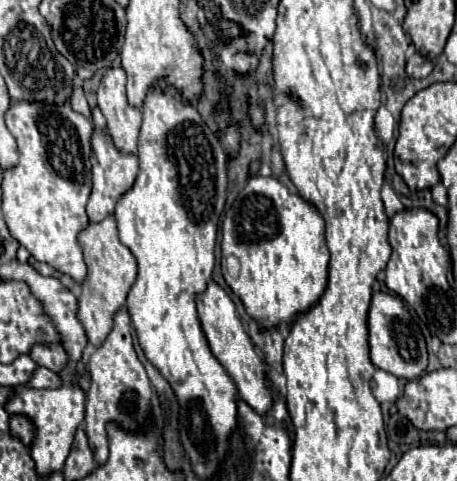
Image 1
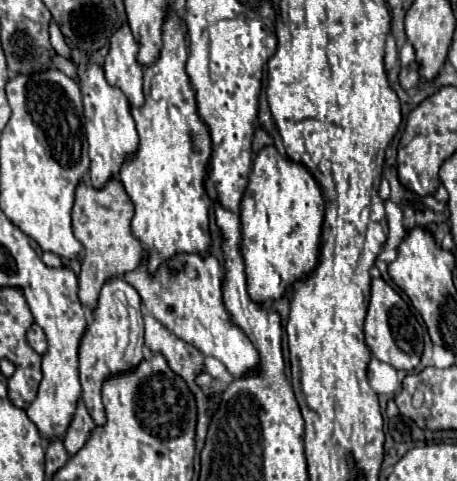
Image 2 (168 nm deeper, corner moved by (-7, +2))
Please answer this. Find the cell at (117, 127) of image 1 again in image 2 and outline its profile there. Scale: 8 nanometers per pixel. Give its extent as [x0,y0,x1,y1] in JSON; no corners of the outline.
[104,24,144,104]

